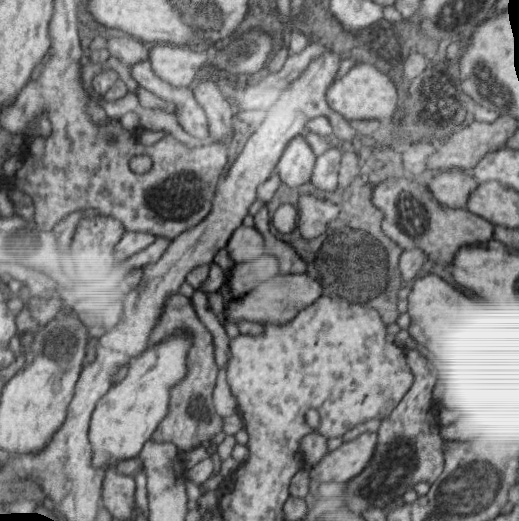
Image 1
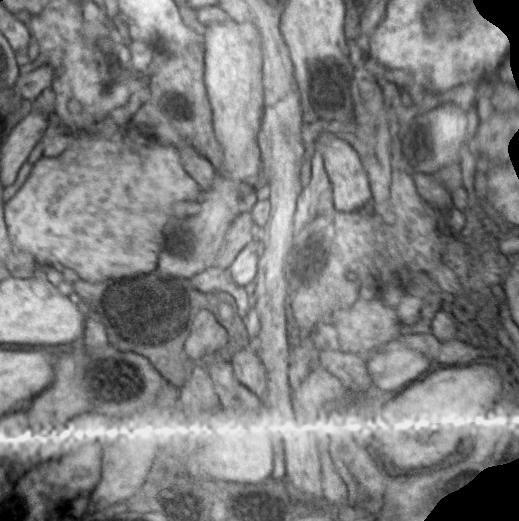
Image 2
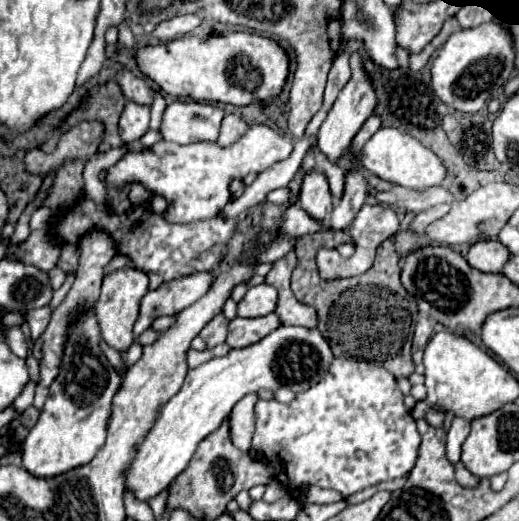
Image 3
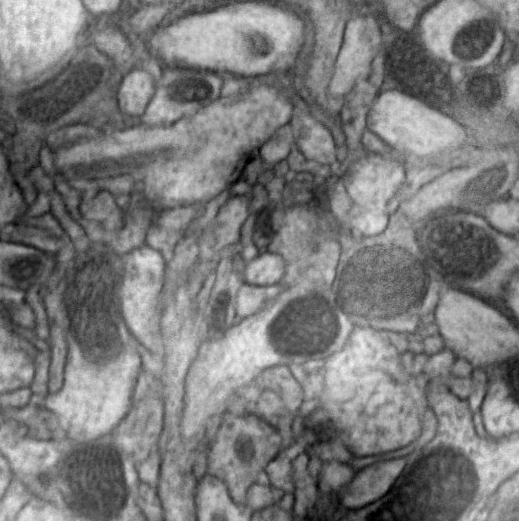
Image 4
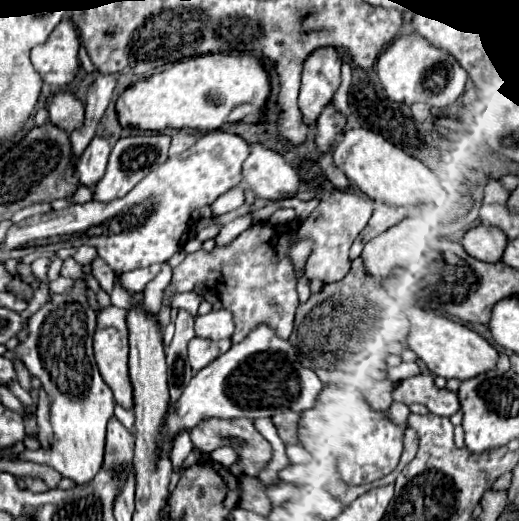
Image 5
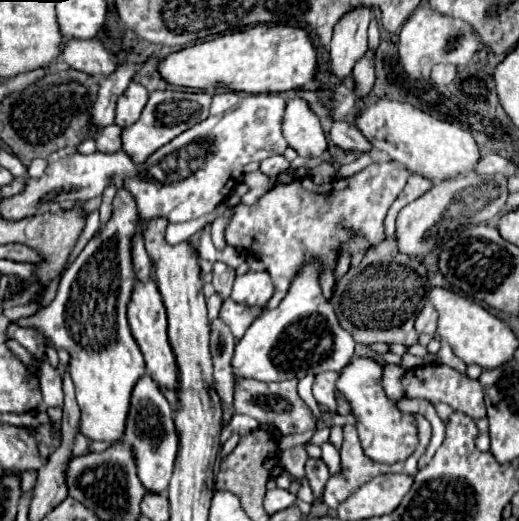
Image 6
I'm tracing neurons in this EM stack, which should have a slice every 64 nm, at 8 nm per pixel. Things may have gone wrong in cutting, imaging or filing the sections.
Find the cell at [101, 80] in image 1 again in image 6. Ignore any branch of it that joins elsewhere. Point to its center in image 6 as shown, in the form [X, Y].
[130, 107]

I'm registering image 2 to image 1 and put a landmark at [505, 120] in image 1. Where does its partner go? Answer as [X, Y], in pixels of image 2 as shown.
[105, 513]

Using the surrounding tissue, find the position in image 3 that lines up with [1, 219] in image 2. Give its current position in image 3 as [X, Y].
[417, 467]

